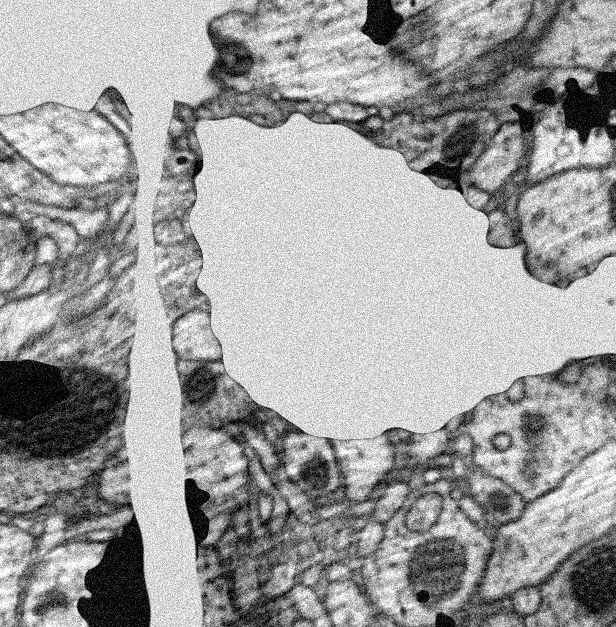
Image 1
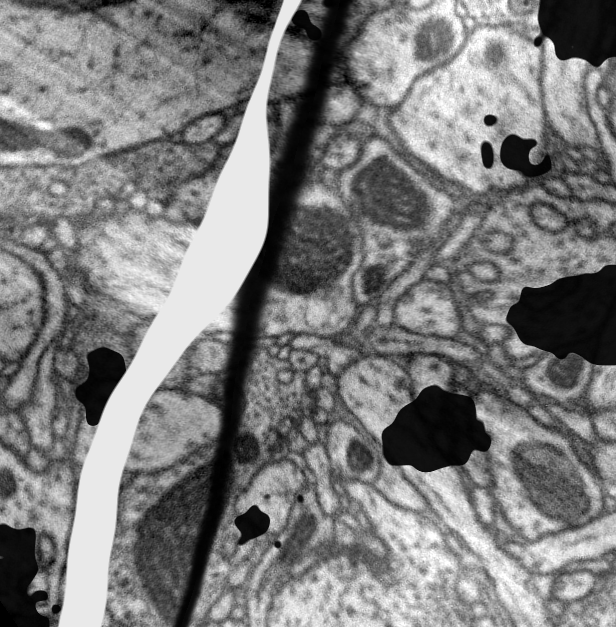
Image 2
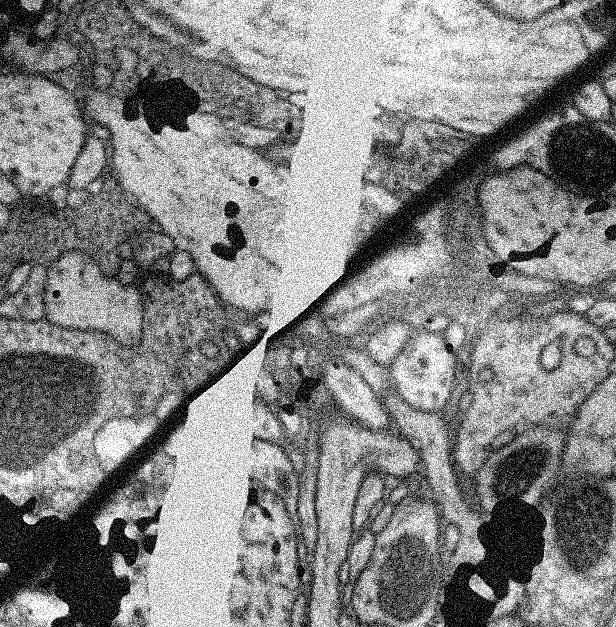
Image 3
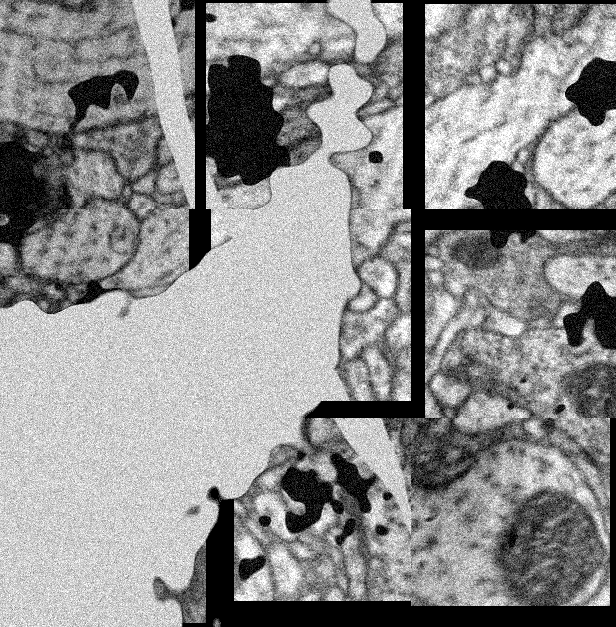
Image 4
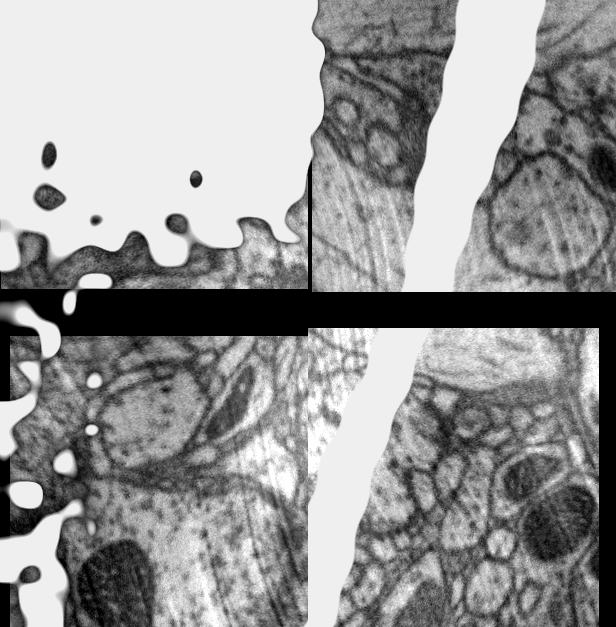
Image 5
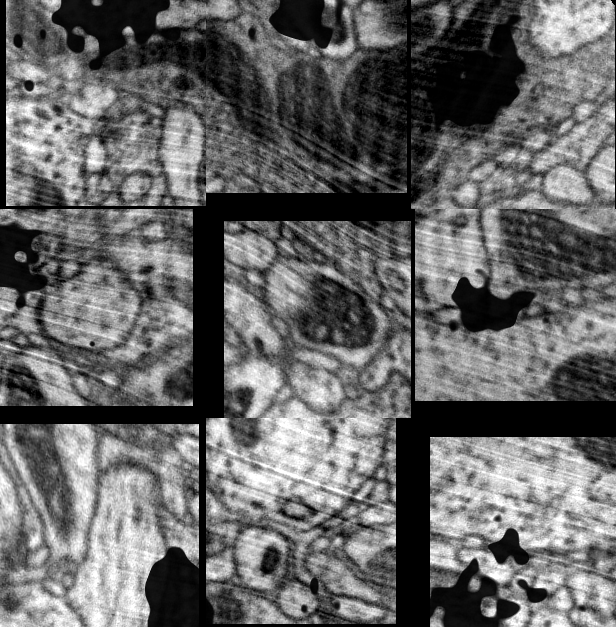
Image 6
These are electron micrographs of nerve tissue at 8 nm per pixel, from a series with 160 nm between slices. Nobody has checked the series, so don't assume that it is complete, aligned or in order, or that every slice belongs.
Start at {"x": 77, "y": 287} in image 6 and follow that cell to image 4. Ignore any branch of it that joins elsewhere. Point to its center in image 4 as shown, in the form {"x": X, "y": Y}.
{"x": 97, "y": 240}

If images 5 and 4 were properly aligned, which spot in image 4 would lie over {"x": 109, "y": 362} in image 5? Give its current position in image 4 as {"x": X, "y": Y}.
{"x": 515, "y": 353}

